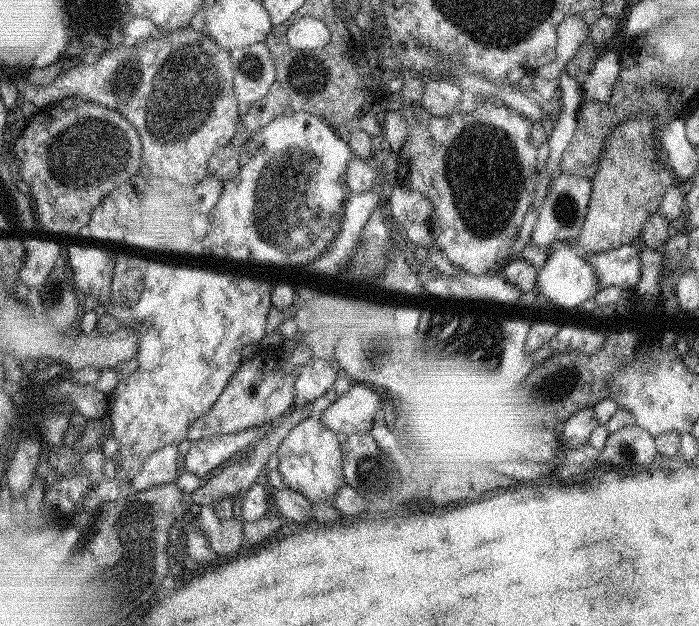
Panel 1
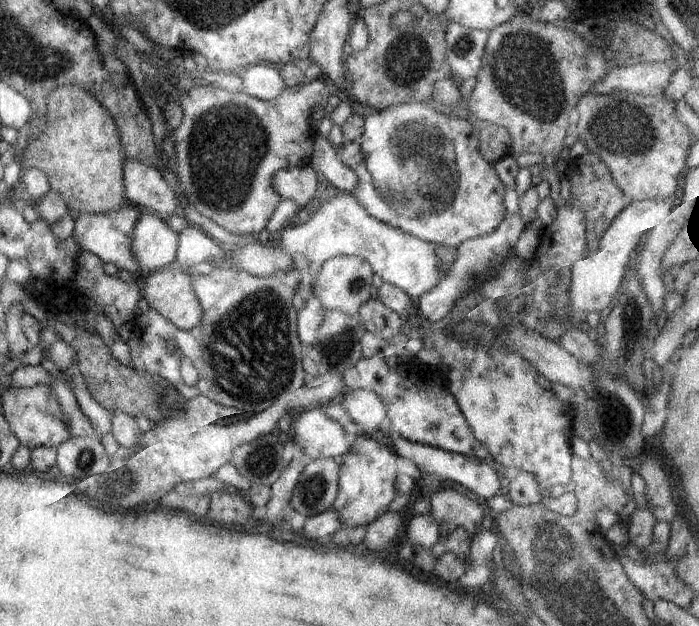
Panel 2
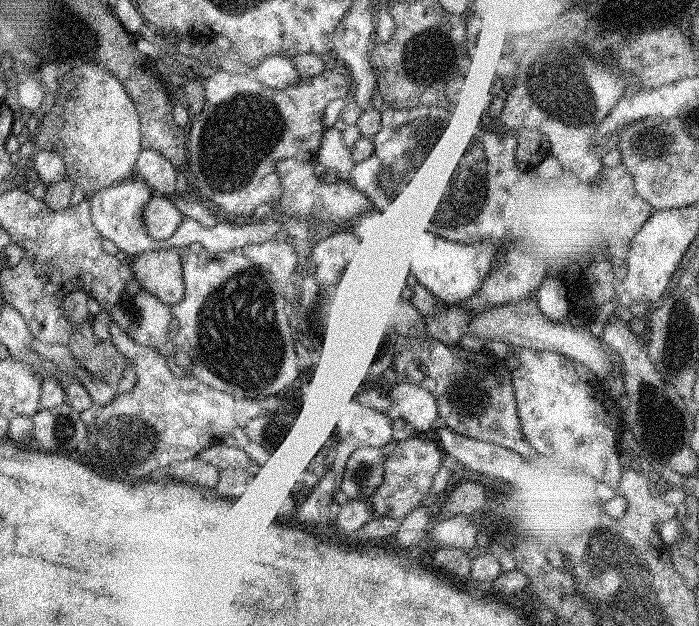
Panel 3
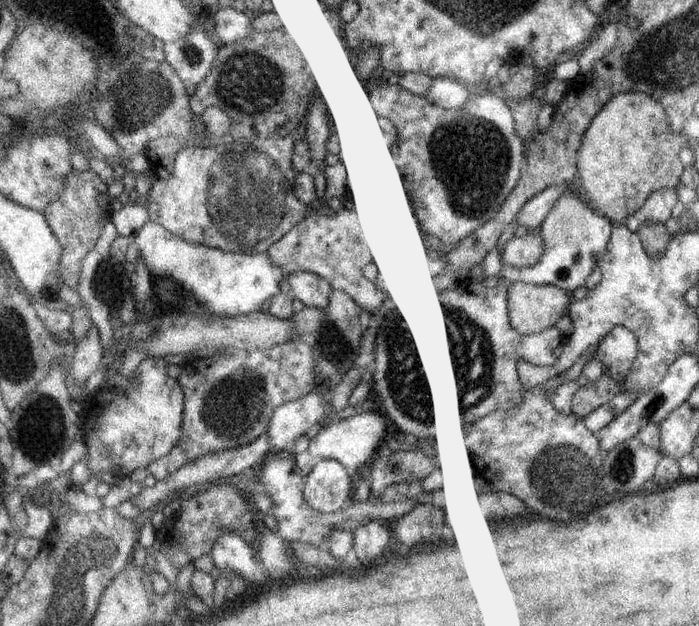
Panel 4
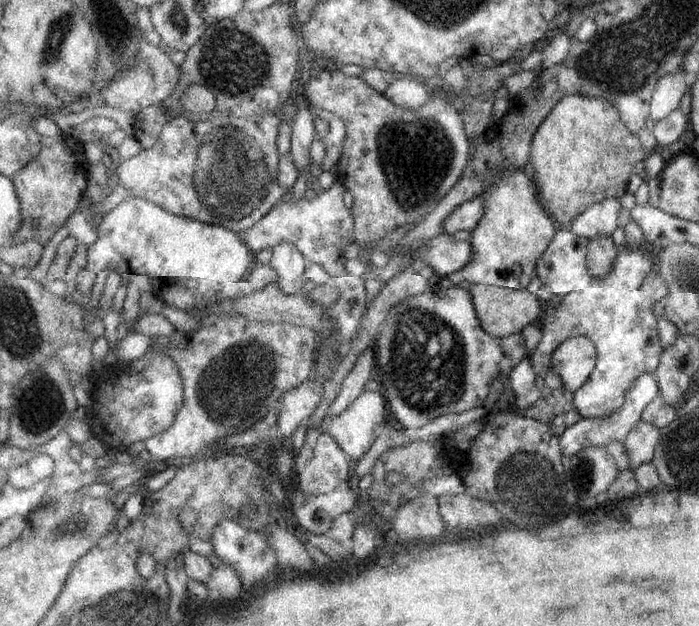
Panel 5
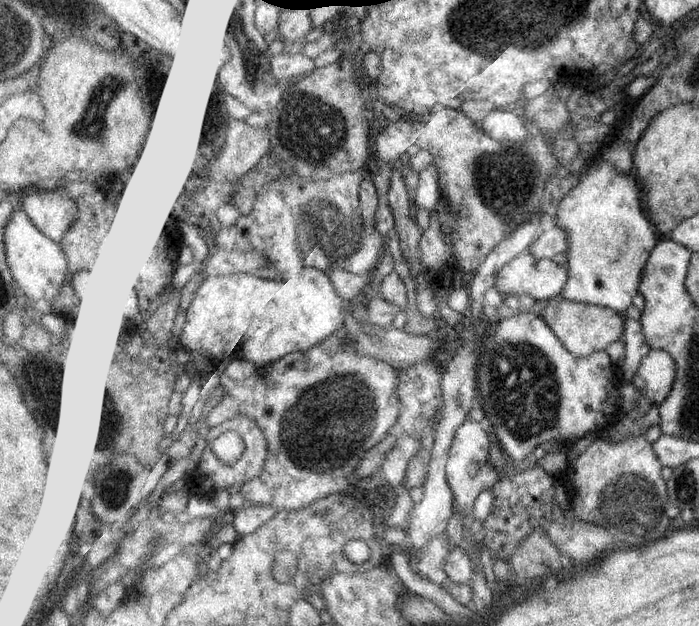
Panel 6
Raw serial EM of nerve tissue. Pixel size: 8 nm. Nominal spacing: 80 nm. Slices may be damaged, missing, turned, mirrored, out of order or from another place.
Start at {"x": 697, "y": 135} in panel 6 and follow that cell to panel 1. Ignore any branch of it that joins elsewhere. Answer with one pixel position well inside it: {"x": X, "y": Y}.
{"x": 628, "y": 187}

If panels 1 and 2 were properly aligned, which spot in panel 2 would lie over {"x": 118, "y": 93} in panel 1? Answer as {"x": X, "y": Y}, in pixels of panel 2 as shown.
{"x": 592, "y": 72}

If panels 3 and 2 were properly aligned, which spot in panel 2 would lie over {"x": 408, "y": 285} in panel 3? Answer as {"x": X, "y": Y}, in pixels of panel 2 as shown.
{"x": 372, "y": 278}

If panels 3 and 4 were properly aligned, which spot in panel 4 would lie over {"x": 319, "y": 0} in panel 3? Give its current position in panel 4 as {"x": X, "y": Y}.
{"x": 400, "y": 18}

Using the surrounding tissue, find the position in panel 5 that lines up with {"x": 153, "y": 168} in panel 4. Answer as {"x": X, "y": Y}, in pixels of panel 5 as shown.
{"x": 133, "y": 141}

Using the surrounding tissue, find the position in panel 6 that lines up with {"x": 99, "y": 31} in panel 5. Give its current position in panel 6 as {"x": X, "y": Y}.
{"x": 135, "y": 90}

